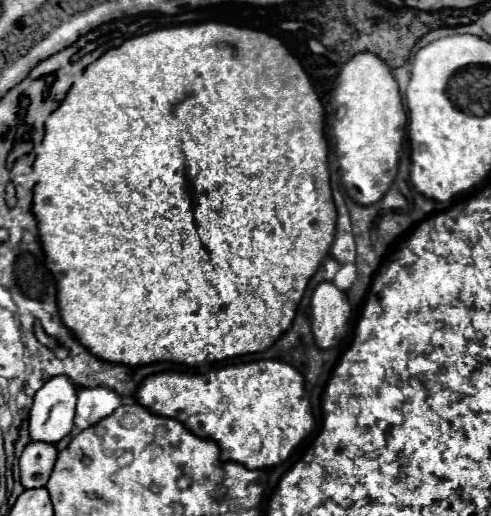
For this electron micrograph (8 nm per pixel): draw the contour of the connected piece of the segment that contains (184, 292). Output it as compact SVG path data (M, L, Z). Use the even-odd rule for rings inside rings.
M208 21L195 25L180 25L160 28L151 33L145 33L128 38L121 47L107 51L101 55L95 63L91 63L83 75L73 83L69 89L67 97L63 103L49 115L47 127L45 127L45 137L41 141L37 159L33 163L33 171L39 173L39 179L33 187L33 215L37 219L39 227L39 241L45 253L45 267L51 271L55 283L57 283L57 307L61 321L67 329L71 329L77 337L77 341L97 359L109 361L109 363L119 363L119 365L149 365L161 361L182 364L188 367L197 367L205 361L223 361L229 357L247 355L247 353L257 353L265 351L271 347L271 339L279 339L283 331L291 327L291 321L295 317L297 305L303 297L303 291L307 287L307 281L313 277L321 261L327 257L331 249L331 239L335 235L335 205L331 199L331 187L329 187L329 169L327 169L327 141L323 137L323 105L317 97L317 93L311 87L311 81L307 79L307 73L303 67L299 67L299 61L279 43L279 39L271 35L259 35L259 31L243 31L243 27L225 25L225 23Z

